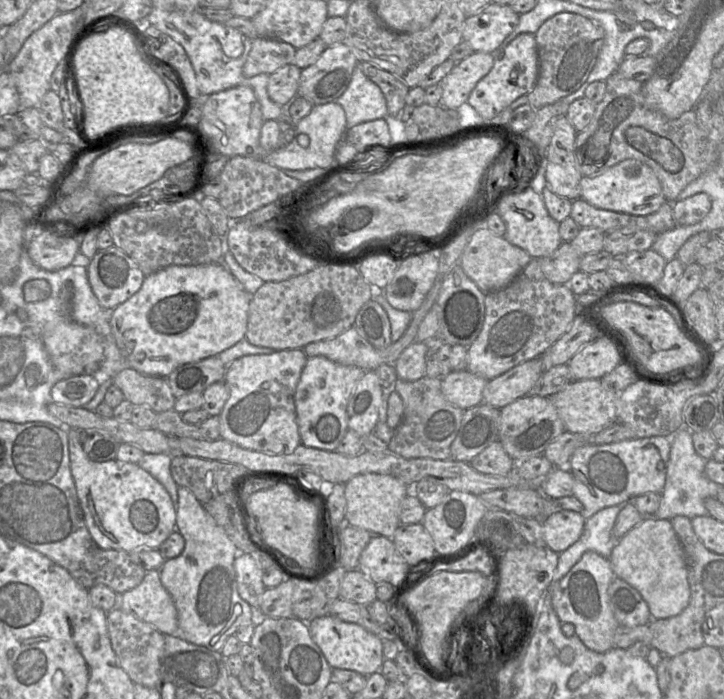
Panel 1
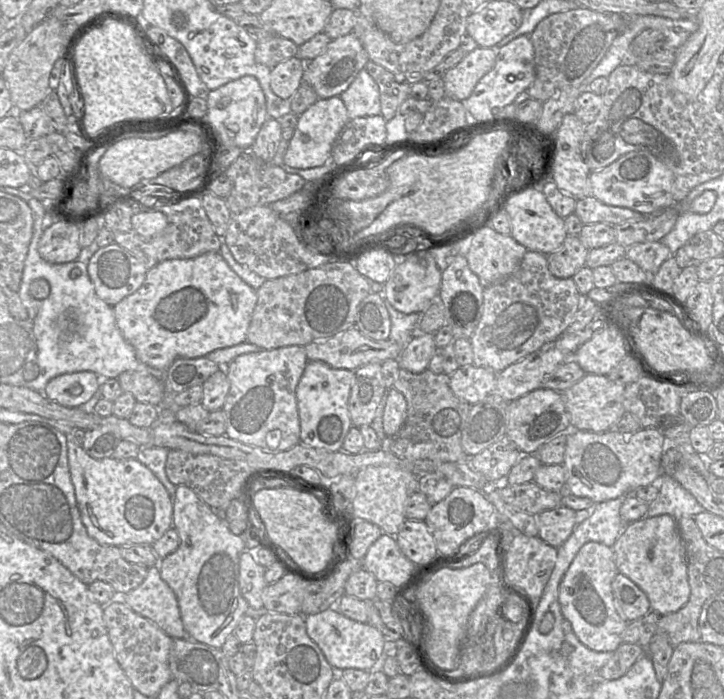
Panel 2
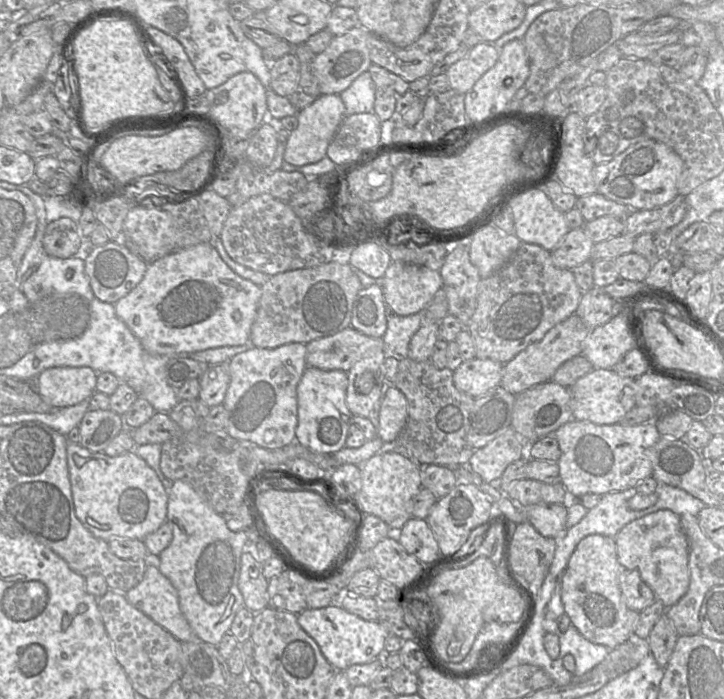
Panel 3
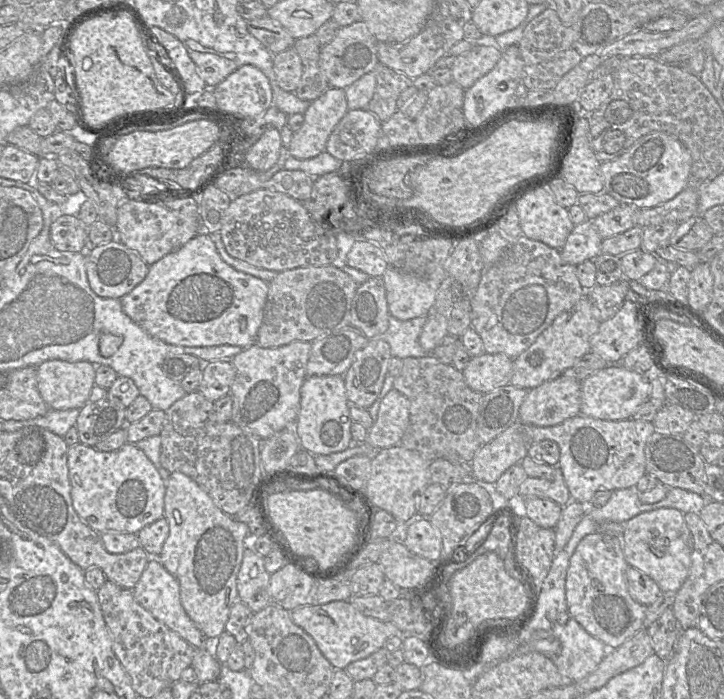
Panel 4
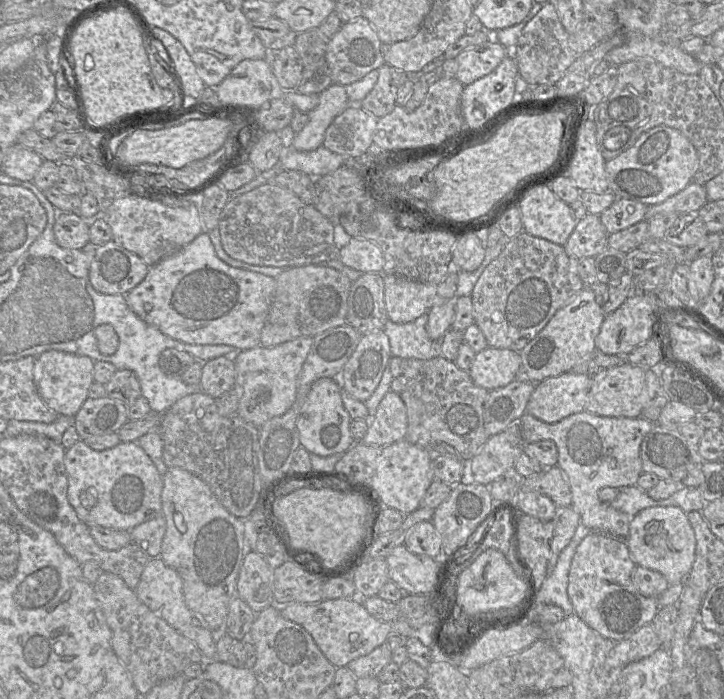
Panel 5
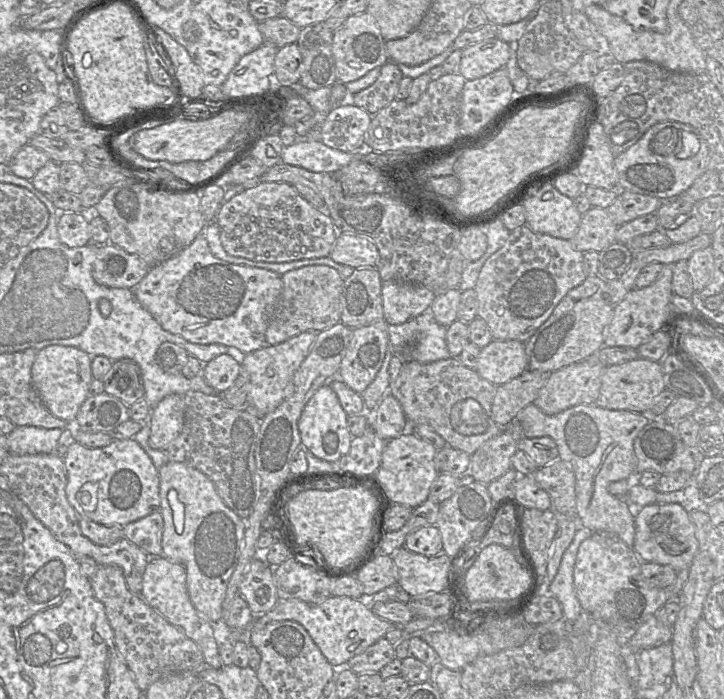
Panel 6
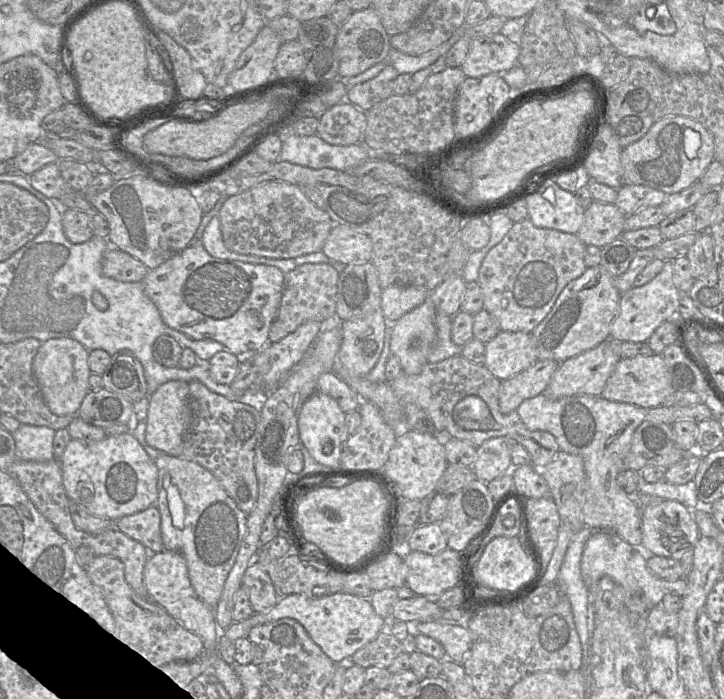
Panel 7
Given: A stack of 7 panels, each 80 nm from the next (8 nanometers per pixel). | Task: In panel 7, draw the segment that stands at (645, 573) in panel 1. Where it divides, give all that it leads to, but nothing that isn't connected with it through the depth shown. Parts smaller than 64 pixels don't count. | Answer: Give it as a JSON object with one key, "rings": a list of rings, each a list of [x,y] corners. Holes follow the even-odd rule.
{"rings":[[[659,500],[641,509],[642,548],[647,554],[681,560],[685,553],[694,550],[700,532],[693,512],[678,501]]]}

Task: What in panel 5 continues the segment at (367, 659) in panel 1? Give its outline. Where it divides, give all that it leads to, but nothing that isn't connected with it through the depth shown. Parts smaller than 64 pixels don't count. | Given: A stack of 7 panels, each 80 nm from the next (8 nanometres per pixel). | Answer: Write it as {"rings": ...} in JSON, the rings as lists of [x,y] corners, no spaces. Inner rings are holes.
{"rings":[[[338,598],[280,607],[281,615],[303,627],[311,635],[321,653],[336,669],[346,667],[352,660],[371,653],[385,642],[390,633],[413,637],[413,628],[405,620],[399,617],[390,622],[378,620],[368,613],[361,599]]]}

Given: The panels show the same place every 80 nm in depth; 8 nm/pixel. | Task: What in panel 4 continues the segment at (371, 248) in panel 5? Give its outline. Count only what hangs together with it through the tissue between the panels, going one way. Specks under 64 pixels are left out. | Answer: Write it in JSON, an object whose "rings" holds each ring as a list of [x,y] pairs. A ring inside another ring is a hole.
{"rings":[[[356,240],[346,257],[346,264],[370,277],[382,277],[388,268],[383,250],[369,240]]]}

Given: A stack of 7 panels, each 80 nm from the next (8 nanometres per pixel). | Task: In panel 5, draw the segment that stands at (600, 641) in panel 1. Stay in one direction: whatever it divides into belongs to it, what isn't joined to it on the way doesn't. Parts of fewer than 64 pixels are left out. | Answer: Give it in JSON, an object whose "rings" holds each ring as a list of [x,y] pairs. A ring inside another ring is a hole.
{"rings":[[[590,532],[583,538],[572,559],[567,592],[574,613],[601,636],[613,642],[628,638],[644,625],[651,624],[659,609],[657,597],[643,596],[635,587],[633,572],[636,566],[627,546],[627,538],[620,539],[598,532]]]}

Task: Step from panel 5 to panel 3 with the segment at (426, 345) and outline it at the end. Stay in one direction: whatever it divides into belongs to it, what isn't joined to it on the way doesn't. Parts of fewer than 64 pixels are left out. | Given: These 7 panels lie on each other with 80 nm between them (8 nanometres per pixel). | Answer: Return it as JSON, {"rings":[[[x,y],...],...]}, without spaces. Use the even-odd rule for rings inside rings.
{"rings":[[[385,303],[387,329],[382,337],[386,356],[398,359],[408,357],[408,347],[412,336],[421,326],[421,313],[398,316]]]}

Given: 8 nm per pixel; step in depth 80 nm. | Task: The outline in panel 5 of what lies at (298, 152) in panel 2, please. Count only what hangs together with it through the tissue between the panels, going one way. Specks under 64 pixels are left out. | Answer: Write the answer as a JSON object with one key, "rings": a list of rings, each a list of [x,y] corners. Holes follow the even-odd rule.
{"rings":[[[332,83],[319,94],[318,105],[308,113],[309,120],[304,128],[295,134],[292,148],[312,151],[323,145],[327,128],[346,107],[348,95],[345,86]]]}

